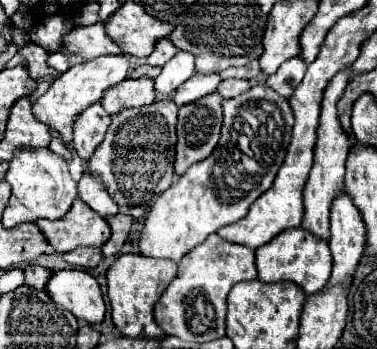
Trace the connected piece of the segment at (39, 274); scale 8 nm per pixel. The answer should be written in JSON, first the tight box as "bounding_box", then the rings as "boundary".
{"bounding_box":[25,264,51,290],"boundary":[[[35,264],[25,266],[25,284],[33,286],[37,290],[45,288],[45,284],[49,282],[49,276],[51,276],[51,270],[47,270],[43,266],[35,266]]]}

